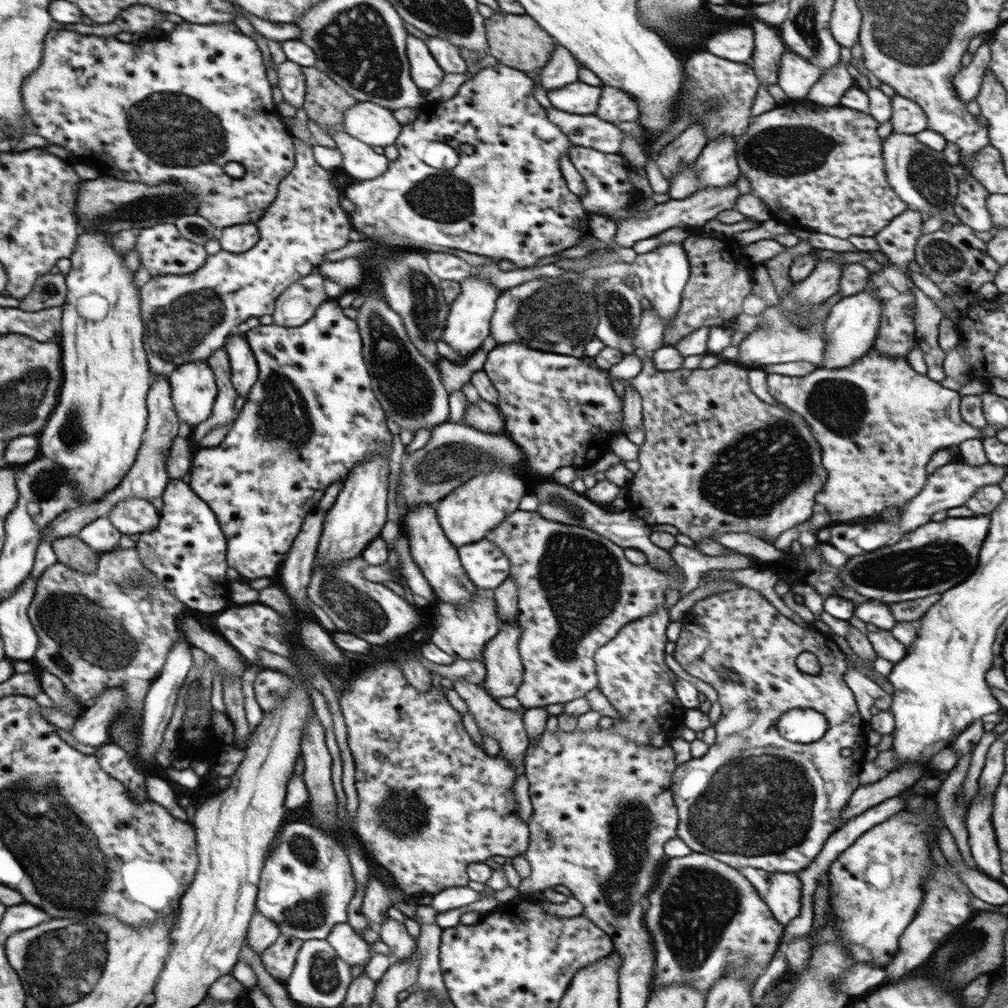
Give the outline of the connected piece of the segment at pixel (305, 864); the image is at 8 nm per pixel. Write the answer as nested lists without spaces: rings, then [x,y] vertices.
[[[306,821],[285,823],[279,837],[280,845],[265,860],[255,908],[262,916],[272,920],[282,935],[293,936],[301,941],[324,940],[336,925],[347,923],[348,904],[356,891],[348,854],[338,839],[328,838],[321,828],[313,827],[312,823]]]

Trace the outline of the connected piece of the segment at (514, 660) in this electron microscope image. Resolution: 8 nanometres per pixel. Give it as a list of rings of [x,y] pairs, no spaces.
[[[519,620],[502,622],[498,634],[488,641],[483,660],[486,676],[483,688],[495,700],[515,696],[523,681],[523,662],[519,656],[518,644],[521,635]]]

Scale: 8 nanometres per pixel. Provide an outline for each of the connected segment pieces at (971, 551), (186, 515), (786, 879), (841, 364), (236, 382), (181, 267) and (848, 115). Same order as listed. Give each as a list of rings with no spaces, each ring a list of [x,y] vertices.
[[[988,515],[929,521],[903,534],[896,544],[850,557],[840,568],[839,577],[845,586],[868,600],[887,604],[946,592],[974,574],[990,522]]]
[[[169,479],[163,492],[164,506],[162,506],[162,519],[154,531],[140,533],[135,548],[146,565],[160,580],[166,584],[180,601],[192,610],[200,612],[220,612],[230,604],[230,584],[226,584],[227,540],[220,528],[214,512],[203,502],[190,484],[180,479]]]
[[[774,872],[768,878],[768,896],[764,899],[772,916],[782,928],[801,910],[802,884],[796,872]]]
[[[864,290],[840,299],[831,308],[825,320],[824,334],[827,337],[827,343],[824,347],[822,367],[826,369],[844,368],[860,360],[873,348],[882,316],[883,302],[873,292]]]
[[[238,331],[227,337],[224,348],[230,359],[232,385],[238,396],[246,398],[258,381],[255,353],[244,334],[240,337]]]
[[[156,224],[150,228],[143,228],[137,236],[135,249],[140,256],[140,264],[142,268],[148,270],[151,278],[156,278],[162,274],[168,275],[186,275],[198,270],[208,257],[206,249],[187,238],[184,238],[172,224]]]
[[[806,99],[787,100],[781,106],[776,106],[772,110],[764,111],[758,116],[751,117],[750,124],[745,133],[735,137],[736,158],[740,173],[747,176],[750,183],[751,192],[749,195],[756,196],[764,201],[771,211],[773,218],[779,219],[792,230],[805,228],[814,233],[829,234],[838,238],[847,239],[849,236],[874,236],[878,234],[893,218],[896,218],[903,211],[909,210],[907,204],[900,200],[900,197],[892,190],[891,184],[887,181],[886,169],[884,169],[883,140],[878,135],[876,129],[878,122],[869,115],[868,112],[858,112],[846,106],[826,107],[817,105]]]

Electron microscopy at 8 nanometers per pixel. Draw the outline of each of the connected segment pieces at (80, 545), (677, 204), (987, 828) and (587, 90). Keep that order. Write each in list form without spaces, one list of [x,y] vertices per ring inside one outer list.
[[[65,536],[51,542],[56,554],[57,562],[70,565],[71,568],[79,569],[80,572],[96,572],[99,564],[99,554],[94,552],[78,536]]]
[[[733,182],[728,186],[721,186],[721,188],[698,190],[682,200],[670,199],[667,202],[655,205],[651,210],[641,212],[625,221],[620,221],[617,224],[614,242],[622,248],[633,248],[639,240],[650,238],[669,228],[700,228],[708,220],[715,218],[722,210],[734,208],[736,200],[740,196],[742,195],[740,195],[735,182]]]
[[[979,794],[968,808],[965,825],[968,831],[968,845],[977,869],[984,875],[1001,881],[1001,853],[997,846],[991,814],[993,796]]]
[[[580,80],[550,91],[547,96],[554,108],[570,113],[595,114],[599,105],[602,89],[590,86]]]

